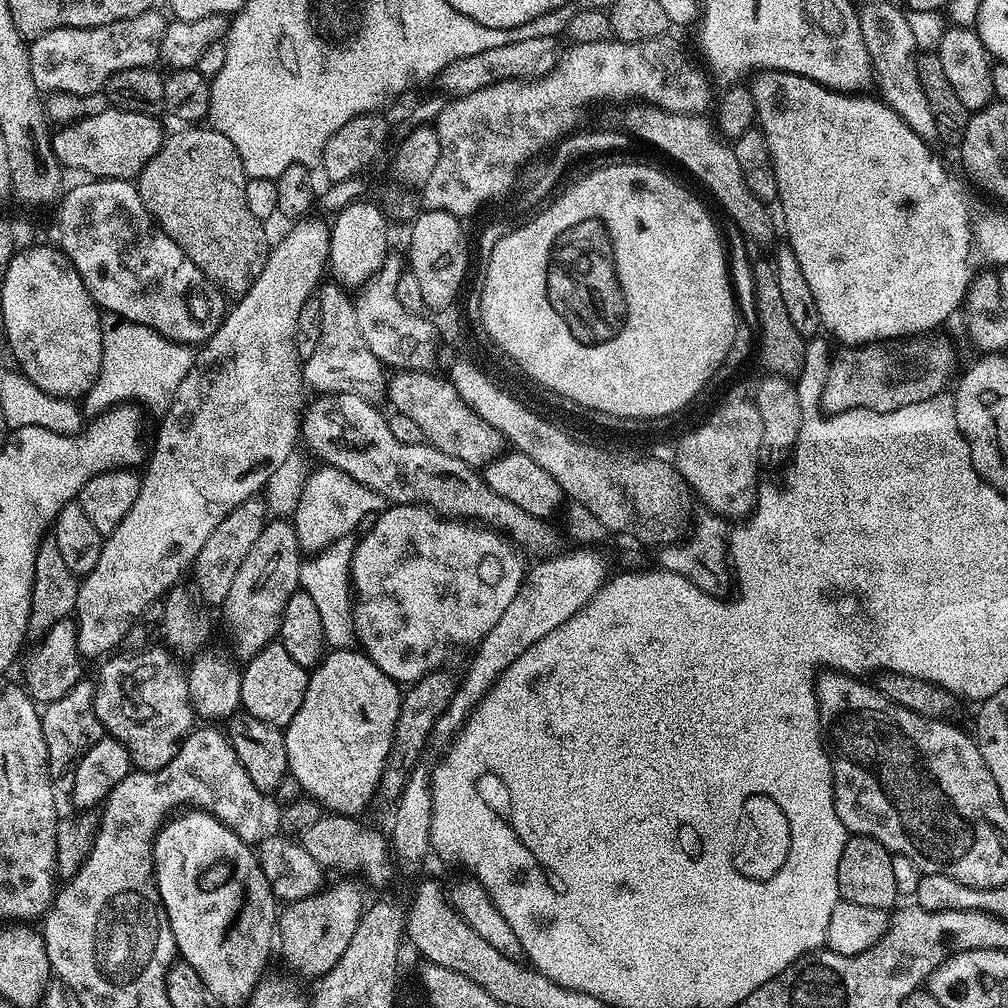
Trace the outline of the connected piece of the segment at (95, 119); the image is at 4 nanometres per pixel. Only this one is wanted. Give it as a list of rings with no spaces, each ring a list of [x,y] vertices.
[[[111,107],[52,132],[52,149],[65,169],[85,172],[83,175],[88,178],[106,178],[111,175],[110,166],[122,165],[130,150],[145,148],[147,115],[129,111],[127,107]]]

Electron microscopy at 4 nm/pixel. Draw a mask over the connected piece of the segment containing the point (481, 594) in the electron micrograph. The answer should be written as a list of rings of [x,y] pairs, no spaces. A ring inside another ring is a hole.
[[[392,504],[385,512],[384,510],[385,508],[371,521],[371,523],[373,522],[372,529],[364,537],[361,535],[357,539],[356,549],[353,552],[351,566],[353,630],[355,643],[359,645],[365,656],[369,656],[391,680],[404,686],[411,686],[421,680],[423,676],[427,676],[429,672],[443,669],[445,667],[444,659],[447,658],[451,648],[469,647],[468,649],[471,649],[484,640],[486,634],[490,634],[490,630],[494,630],[494,622],[498,622],[498,618],[502,618],[502,614],[506,614],[506,606],[510,606],[510,602],[514,602],[518,590],[524,584],[526,563],[524,564],[523,558],[516,553],[517,545],[507,535],[501,534],[491,527],[469,522],[464,518],[449,518],[423,504]]]

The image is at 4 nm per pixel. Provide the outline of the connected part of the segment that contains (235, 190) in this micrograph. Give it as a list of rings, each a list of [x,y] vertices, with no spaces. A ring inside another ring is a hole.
[[[188,126],[185,127],[188,129],[170,135],[145,164],[139,178],[136,178],[136,185],[147,212],[172,240],[178,242],[205,279],[229,295],[241,296],[248,292],[265,268],[270,244],[266,242],[263,221],[255,218],[246,204],[245,182],[248,173],[239,148],[219,129],[200,127],[204,126]]]

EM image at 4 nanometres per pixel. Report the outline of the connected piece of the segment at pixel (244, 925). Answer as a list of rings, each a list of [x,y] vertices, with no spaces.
[[[203,810],[188,811],[192,812],[186,813],[185,816],[173,815],[154,836],[152,841],[152,874],[156,881],[156,889],[164,901],[164,908],[168,912],[168,925],[174,934],[179,959],[184,960],[190,966],[194,966],[194,970],[198,970],[198,978],[202,978],[205,990],[215,1003],[217,1000],[218,1003],[228,1006],[243,1005],[252,996],[252,991],[256,989],[257,984],[265,975],[264,967],[268,964],[268,955],[271,954],[272,948],[274,952],[274,929],[278,924],[278,901],[276,895],[270,890],[270,882],[266,882],[266,874],[262,874],[260,857],[254,851],[253,845],[248,844],[238,834],[234,834],[234,830],[230,830],[211,812]]]

